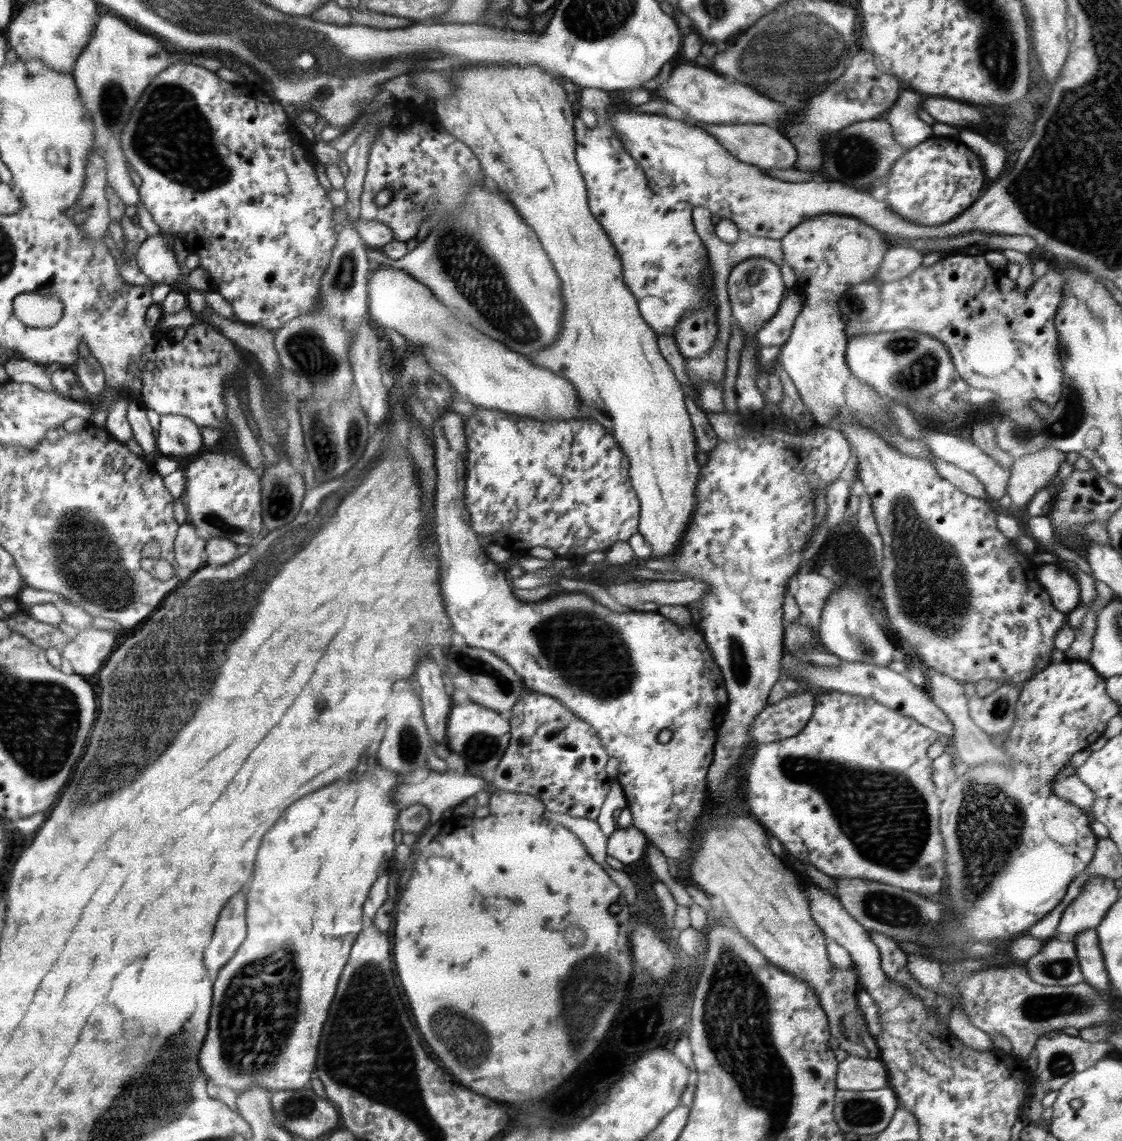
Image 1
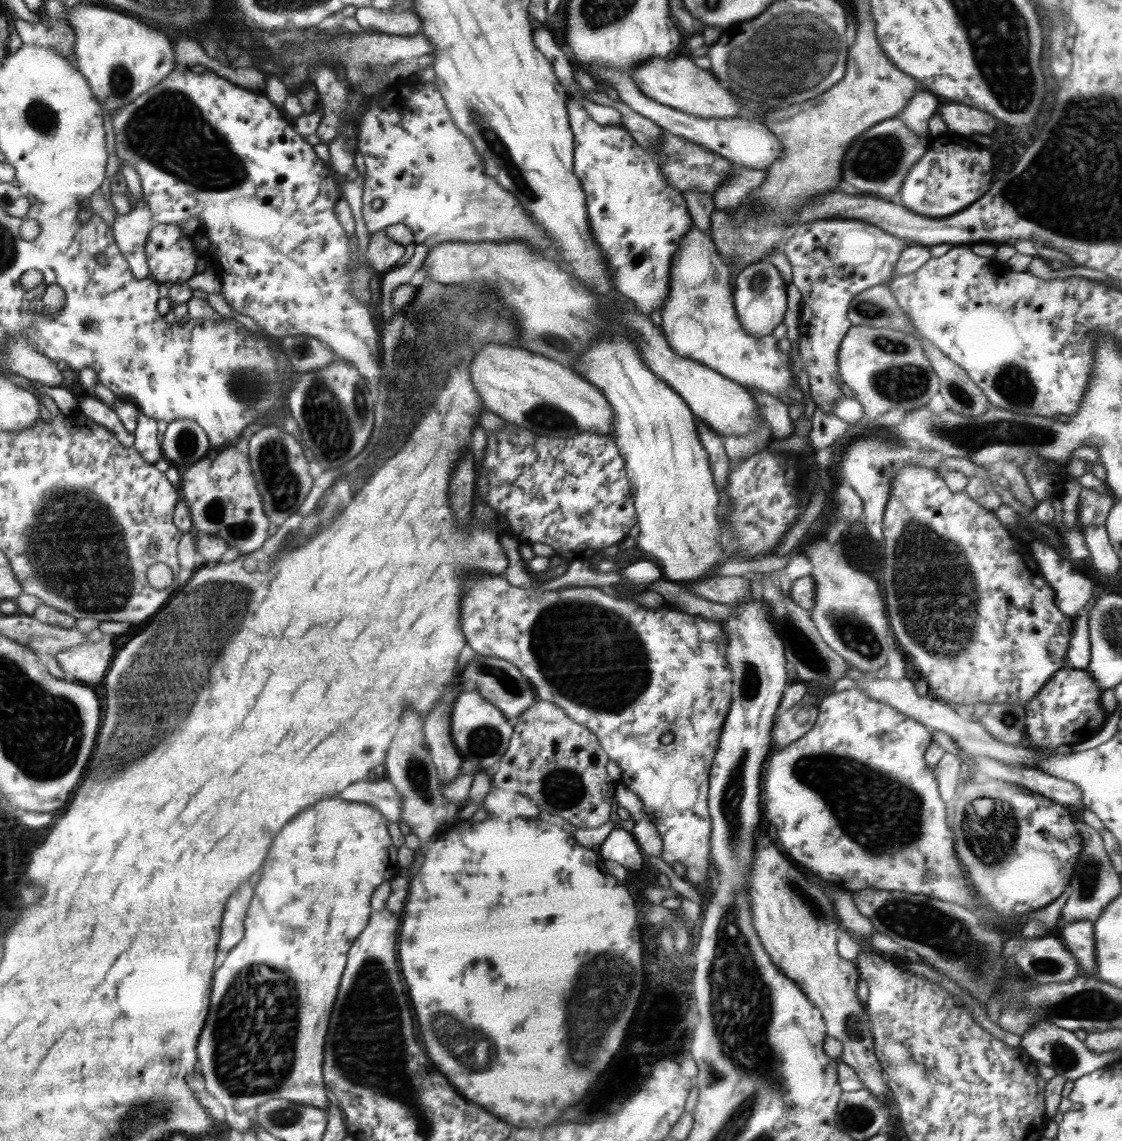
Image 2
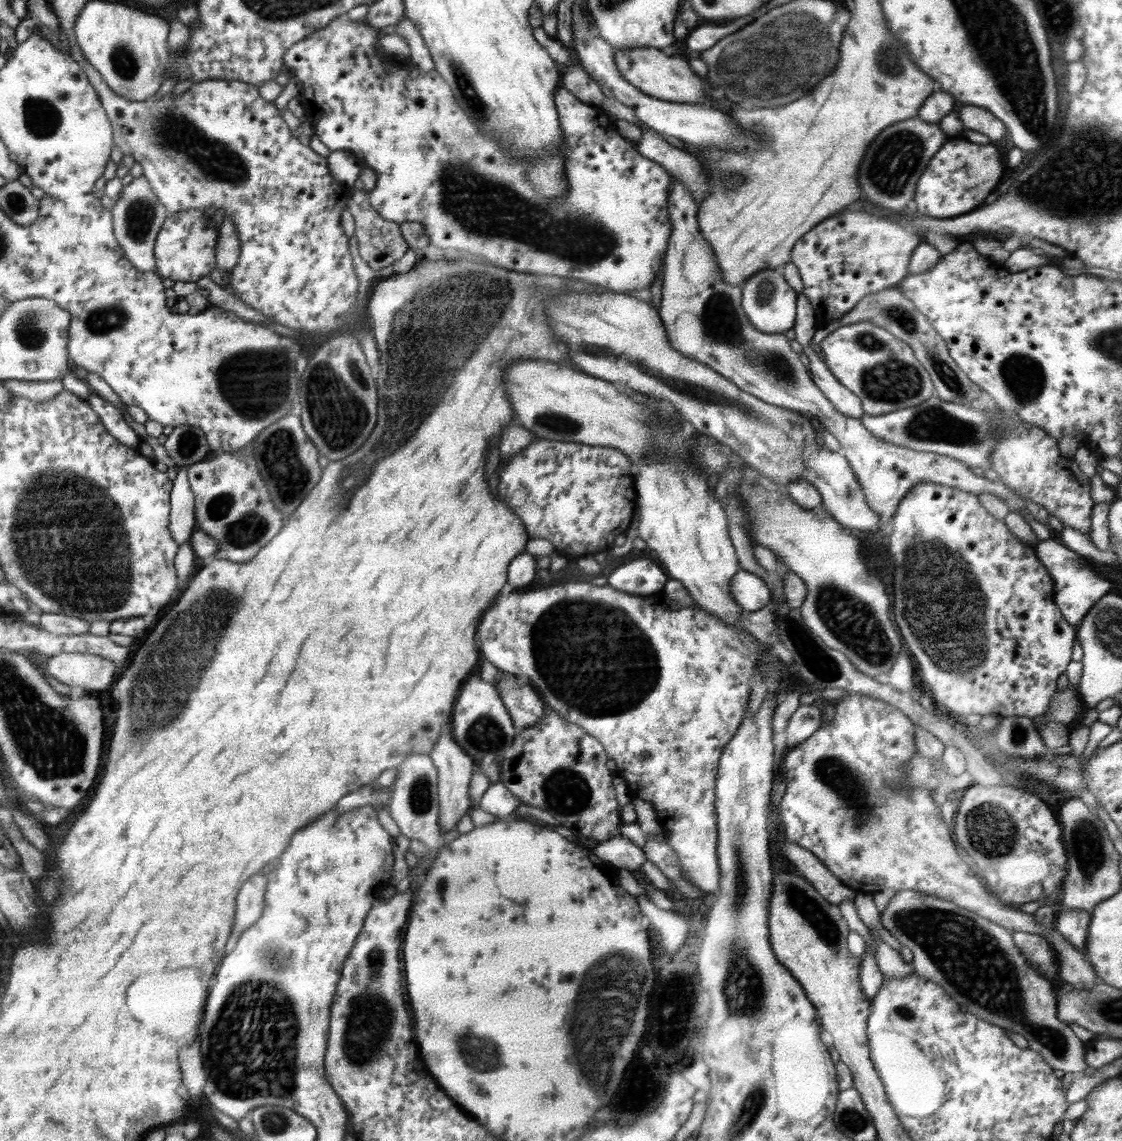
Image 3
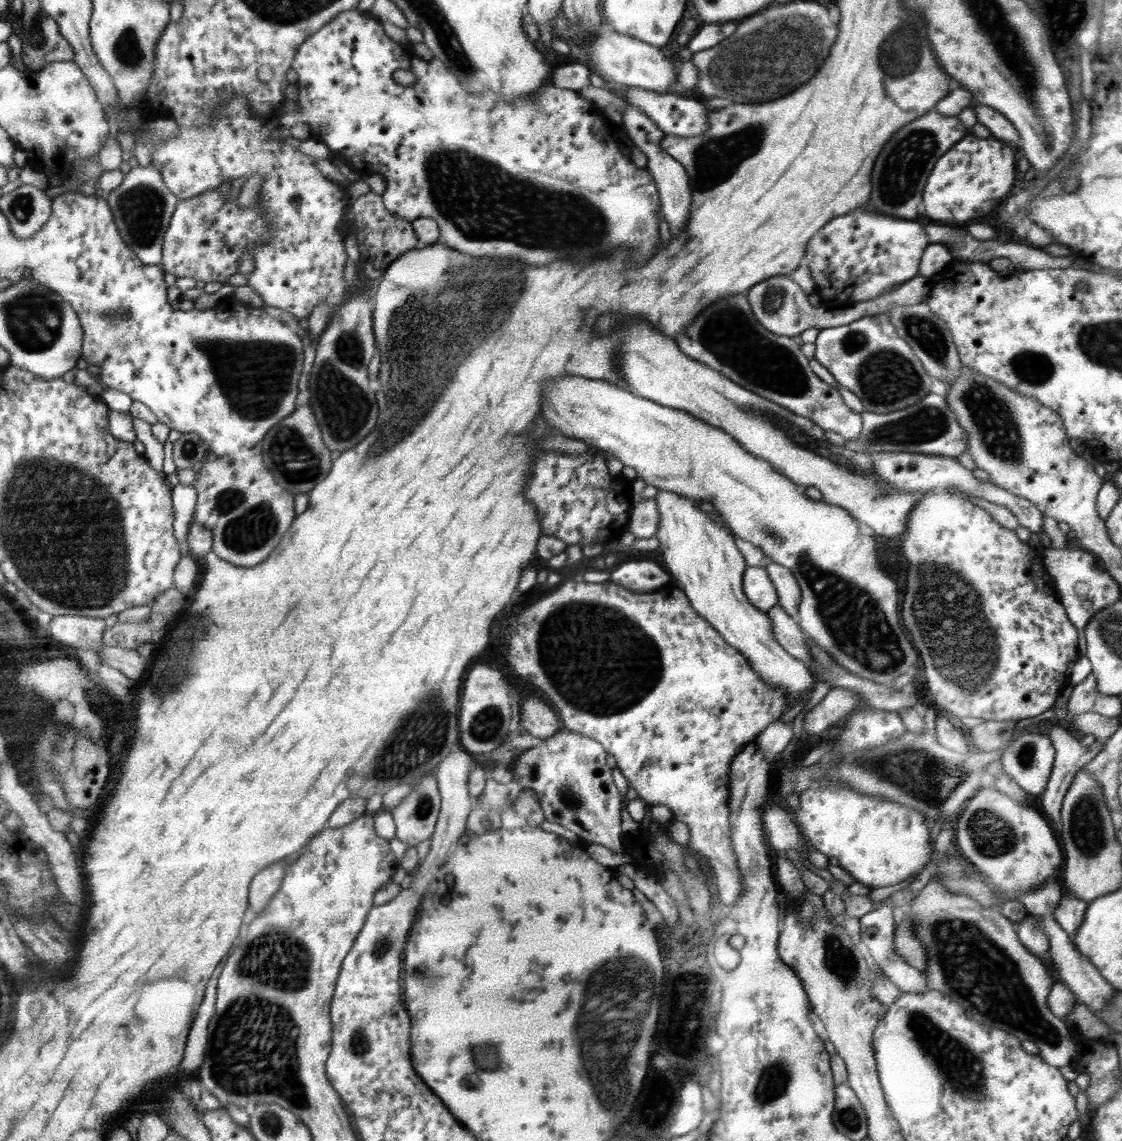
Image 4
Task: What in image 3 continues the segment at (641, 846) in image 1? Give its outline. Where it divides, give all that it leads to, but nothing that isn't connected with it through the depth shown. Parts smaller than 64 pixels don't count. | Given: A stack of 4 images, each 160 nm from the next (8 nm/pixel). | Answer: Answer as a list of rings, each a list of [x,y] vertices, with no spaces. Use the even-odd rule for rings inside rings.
[[[622,834],[598,843],[592,851],[600,860],[617,870],[621,868],[631,872],[641,870],[642,864],[647,860],[645,852]]]

